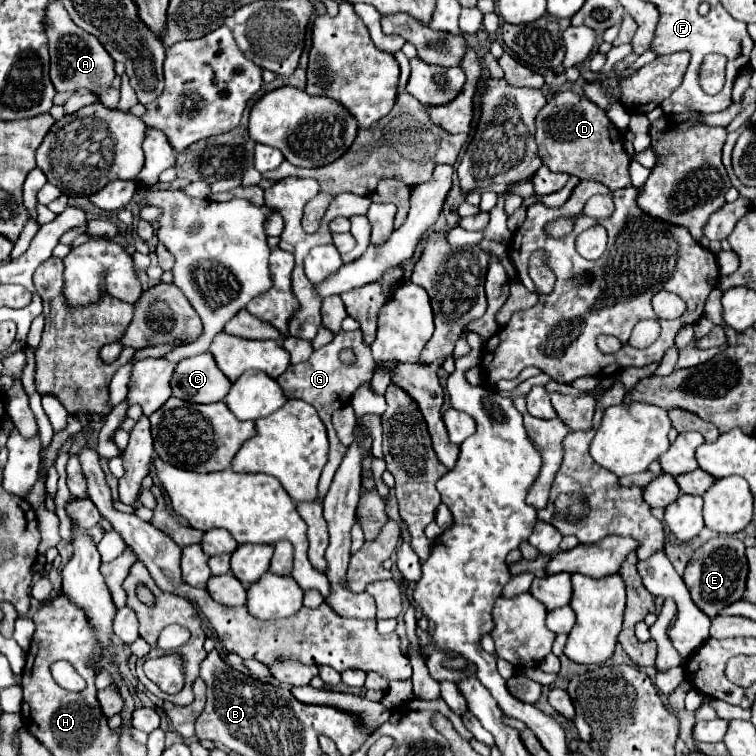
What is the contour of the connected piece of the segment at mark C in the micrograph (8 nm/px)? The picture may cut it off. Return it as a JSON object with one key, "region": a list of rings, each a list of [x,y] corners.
{"region":[[[209,352],[181,360],[171,378],[173,396],[185,402],[219,402],[227,396],[229,388],[231,382],[215,366],[215,360]]]}

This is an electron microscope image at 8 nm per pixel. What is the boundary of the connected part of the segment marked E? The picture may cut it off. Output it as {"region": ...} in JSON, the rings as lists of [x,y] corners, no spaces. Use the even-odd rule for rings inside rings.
{"region":[[[717,536],[705,542],[693,554],[693,558],[689,560],[683,572],[683,580],[685,580],[685,586],[689,588],[693,602],[699,606],[701,612],[705,612],[713,620],[719,616],[723,608],[743,598],[747,588],[747,574],[749,574],[749,568],[747,568],[743,542],[733,536]]]}

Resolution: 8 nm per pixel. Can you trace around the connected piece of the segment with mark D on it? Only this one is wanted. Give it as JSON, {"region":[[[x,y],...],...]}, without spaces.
{"region":[[[559,92],[557,96],[553,96],[535,118],[535,140],[539,146],[539,156],[551,172],[565,172],[581,180],[595,180],[605,184],[609,190],[629,186],[629,158],[623,150],[625,140],[605,116],[605,112],[599,110],[599,106],[595,106],[593,102],[589,102],[585,96],[579,96],[575,92]]]}

